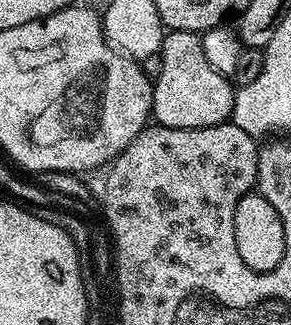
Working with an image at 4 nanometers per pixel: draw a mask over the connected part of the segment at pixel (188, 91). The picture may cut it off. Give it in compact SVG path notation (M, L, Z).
M169 30L162 41L160 52L163 66L160 75L153 78L154 111L153 120L164 127L195 129L225 125L230 121L234 106L235 86L231 78L216 71L204 55L201 36L197 33Z

